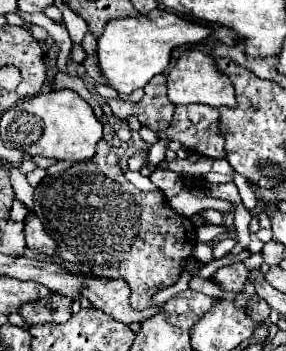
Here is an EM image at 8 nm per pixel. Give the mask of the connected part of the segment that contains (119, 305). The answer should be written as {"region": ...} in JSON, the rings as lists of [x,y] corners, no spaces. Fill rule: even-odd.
{"region":[[[82,277],[82,279],[86,283],[84,297],[88,297],[96,309],[104,311],[116,321],[132,325],[152,317],[156,311],[156,307],[148,307],[144,311],[132,309],[130,289],[126,283],[122,283],[122,279],[100,279],[100,277]]]}

